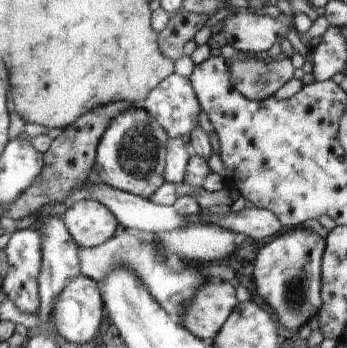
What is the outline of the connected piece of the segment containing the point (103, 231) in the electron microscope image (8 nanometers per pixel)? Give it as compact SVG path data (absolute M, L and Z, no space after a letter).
M82 199L70 207L63 218L81 247L94 248L114 238L120 221L103 202Z

